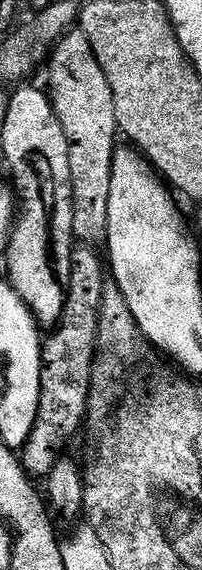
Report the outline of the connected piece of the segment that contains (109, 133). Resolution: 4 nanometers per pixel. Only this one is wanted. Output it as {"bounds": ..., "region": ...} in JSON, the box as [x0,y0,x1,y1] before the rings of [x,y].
{"bounds":[45,28,118,244],"region":[[[77,28],[67,30],[53,43],[52,49],[54,51],[50,54],[45,85],[48,87],[48,99],[54,108],[54,115],[70,143],[68,168],[74,200],[74,237],[82,244],[98,244],[106,236],[108,182],[111,180],[111,157],[116,149],[114,134],[118,130],[112,88],[108,88],[108,80],[104,80],[104,72],[84,31]]]}

